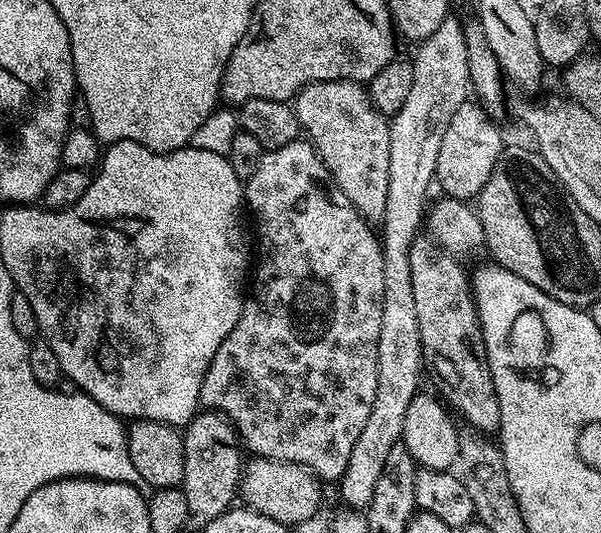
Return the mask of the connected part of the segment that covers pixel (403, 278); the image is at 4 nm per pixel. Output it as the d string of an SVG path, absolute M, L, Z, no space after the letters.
M447 18L431 38L416 45L417 56L412 57L415 79L407 102L389 120L391 134L391 166L387 186L387 210L383 221L383 323L379 326L379 382L375 386L375 406L371 406L371 418L363 426L347 470L340 478L342 505L354 510L369 507L371 494L379 474L383 474L383 461L391 446L401 443L403 418L411 398L415 398L423 376L423 357L419 338L419 317L415 314L415 293L411 291L411 246L418 239L417 227L422 227L427 212L425 191L434 183L439 162L439 145L455 110L470 99L469 82L469 40L454 18Z

